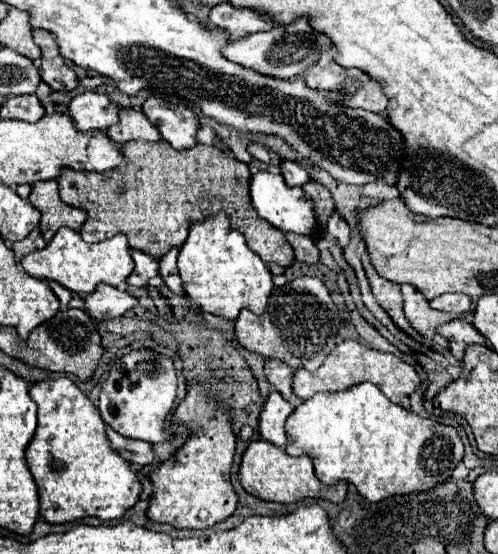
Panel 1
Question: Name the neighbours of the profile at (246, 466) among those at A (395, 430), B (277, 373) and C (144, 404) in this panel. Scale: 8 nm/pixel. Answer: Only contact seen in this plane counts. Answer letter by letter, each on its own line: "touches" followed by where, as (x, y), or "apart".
A: touches (314, 470)
B: apart
C: apart

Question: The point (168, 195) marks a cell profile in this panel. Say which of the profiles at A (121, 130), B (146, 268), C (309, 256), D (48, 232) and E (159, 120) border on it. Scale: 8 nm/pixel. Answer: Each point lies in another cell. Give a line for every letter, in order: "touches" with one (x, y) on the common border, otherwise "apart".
A: touches (142, 141)
B: touches (146, 253)
C: touches (290, 245)
D: touches (71, 205)
E: touches (178, 148)

